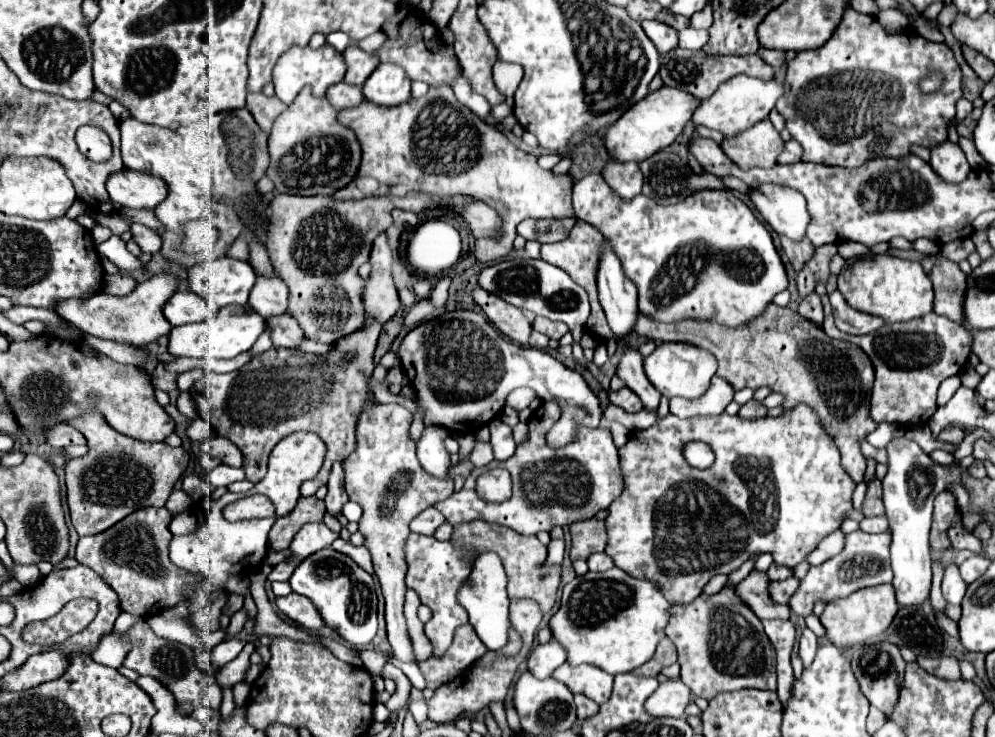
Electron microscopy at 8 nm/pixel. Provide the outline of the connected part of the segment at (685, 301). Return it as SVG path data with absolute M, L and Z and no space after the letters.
M588 174L574 184L572 200L578 220L596 226L602 234L612 238L612 248L620 254L628 278L638 288L640 310L660 322L700 318L740 326L756 318L756 314L762 314L764 306L768 306L778 292L788 288L786 270L772 244L770 232L754 212L728 190L702 190L676 206L654 204L652 198L644 194L632 202L620 202L600 174Z

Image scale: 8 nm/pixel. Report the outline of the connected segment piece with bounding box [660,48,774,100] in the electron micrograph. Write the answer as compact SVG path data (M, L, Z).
M680 48L672 50L672 54L666 54L662 58L662 66L660 66L660 76L664 80L664 86L684 88L688 94L692 94L698 100L710 98L722 82L730 80L736 74L772 78L774 70L770 66L764 66L764 62L760 62L760 58L756 58L756 54L750 54L750 56L710 56L710 54L704 54L702 50L690 52L690 50L680 50Z

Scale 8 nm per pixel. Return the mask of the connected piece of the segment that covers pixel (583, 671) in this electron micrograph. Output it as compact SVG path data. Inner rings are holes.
M564 662L552 676L564 682L572 692L586 694L596 704L604 704L612 694L614 676L592 664L570 666L568 662Z

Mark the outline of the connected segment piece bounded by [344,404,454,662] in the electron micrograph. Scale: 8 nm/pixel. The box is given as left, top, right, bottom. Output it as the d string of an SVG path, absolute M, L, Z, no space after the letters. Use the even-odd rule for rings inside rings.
M370 404L362 410L356 424L356 450L344 460L346 492L348 498L362 506L364 514L358 522L358 532L364 536L364 546L372 554L374 572L380 580L386 600L386 628L392 646L392 656L400 662L414 662L412 644L406 632L402 614L406 594L406 558L404 544L410 536L410 522L426 508L440 500L446 500L454 492L454 480L450 476L436 478L420 466L416 458L416 446L410 438L412 414L400 404L380 406Z

